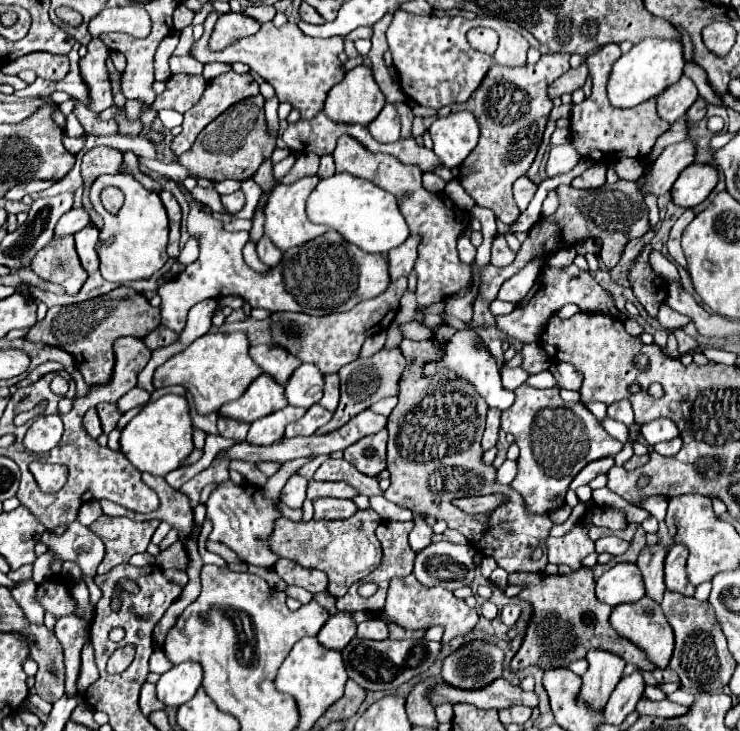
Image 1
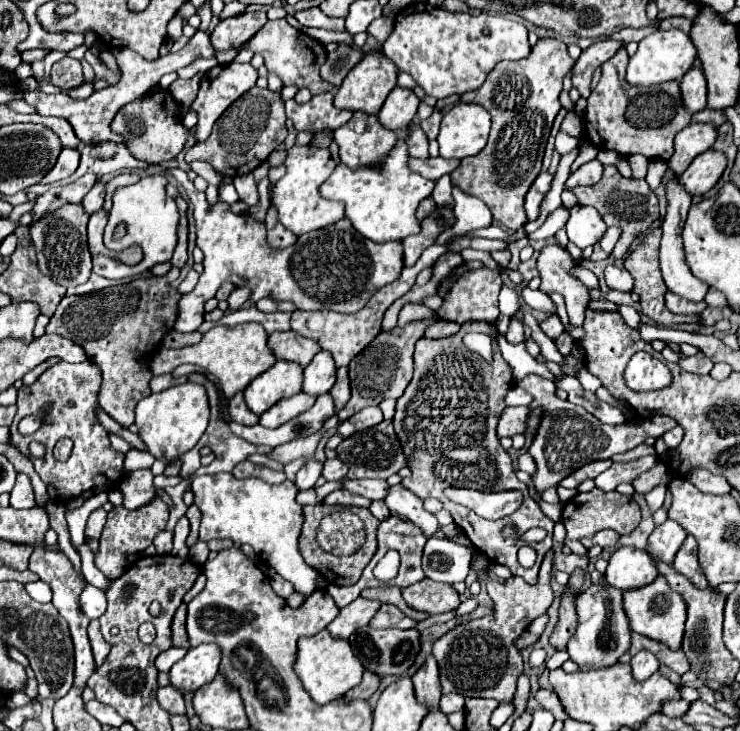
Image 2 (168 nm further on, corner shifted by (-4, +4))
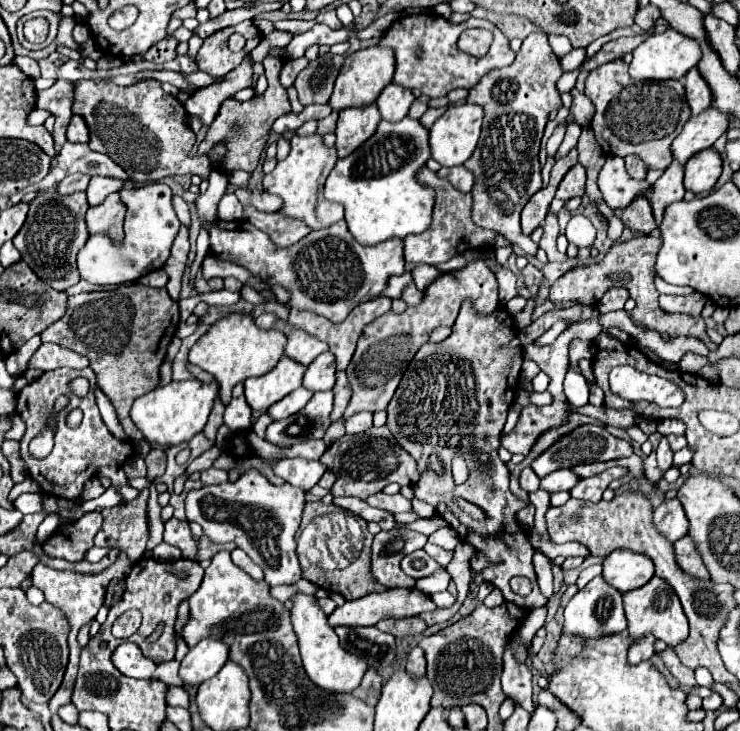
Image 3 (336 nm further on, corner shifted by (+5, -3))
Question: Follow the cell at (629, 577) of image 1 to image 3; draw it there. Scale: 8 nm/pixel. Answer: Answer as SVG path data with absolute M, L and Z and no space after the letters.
M615 550L603 560L603 576L619 592L629 592L645 586L655 574L649 556L631 550Z

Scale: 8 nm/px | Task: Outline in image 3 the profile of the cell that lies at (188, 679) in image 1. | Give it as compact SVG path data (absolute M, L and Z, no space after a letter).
M203 638L193 648L189 648L187 656L181 662L179 676L185 684L201 684L213 678L229 660L229 648L223 640Z

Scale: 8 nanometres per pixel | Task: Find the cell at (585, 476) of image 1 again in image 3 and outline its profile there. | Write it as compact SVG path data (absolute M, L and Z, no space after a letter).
M559 470L541 478L541 488L545 488L547 492L559 492L559 490L571 490L577 482L579 478L571 470Z

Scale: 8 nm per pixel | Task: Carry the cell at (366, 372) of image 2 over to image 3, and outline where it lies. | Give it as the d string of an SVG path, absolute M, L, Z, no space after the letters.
M471 262L461 270L441 274L423 294L421 304L409 306L403 314L387 312L379 318L375 318L367 328L363 330L357 350L353 354L353 360L347 368L347 376L353 388L353 398L345 410L345 418L369 410L379 412L385 410L389 400L393 398L393 392L399 386L399 380L407 368L407 364L413 360L419 346L429 342L429 334L437 326L453 326L459 306L465 298L471 298L475 310L479 314L489 314L495 306L499 306L497 298L497 280L487 268L485 262Z

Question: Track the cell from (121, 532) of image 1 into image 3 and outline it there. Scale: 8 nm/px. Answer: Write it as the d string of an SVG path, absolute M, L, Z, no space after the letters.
M143 488L139 496L115 508L105 508L103 526L95 536L95 546L109 546L127 552L127 556L137 562L145 554L147 532L147 496L149 488Z

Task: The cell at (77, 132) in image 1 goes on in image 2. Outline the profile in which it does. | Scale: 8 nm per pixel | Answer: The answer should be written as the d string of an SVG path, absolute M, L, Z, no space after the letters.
M166 169L166 173L182 185L190 203L194 205L196 245L204 253L204 271L198 279L198 285L194 291L184 293L178 301L178 319L174 329L180 333L196 331L202 325L204 303L216 295L222 283L248 287L250 301L254 303L268 297L274 301L292 301L300 311L330 309L338 313L356 313L380 287L400 277L402 243L372 243L354 227L350 229L350 221L346 217L336 225L300 235L292 247L270 249L262 223L254 221L250 215L234 215L228 209L228 203L222 201L208 211L206 195L194 189L194 183L188 181L182 169Z

